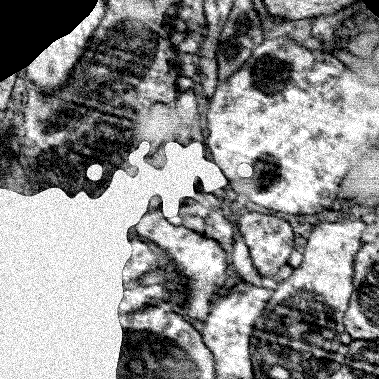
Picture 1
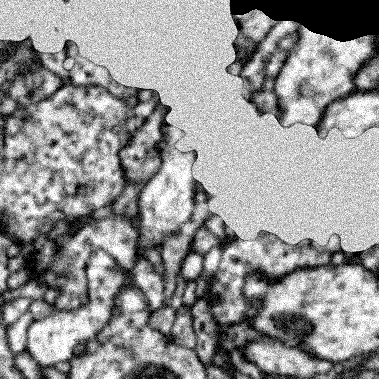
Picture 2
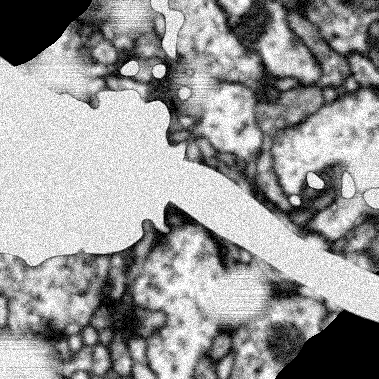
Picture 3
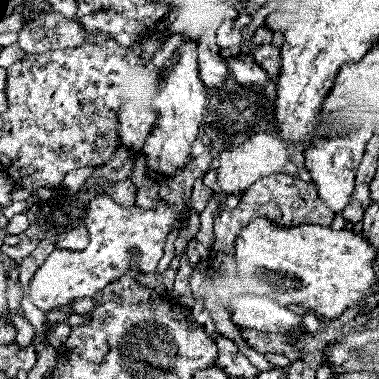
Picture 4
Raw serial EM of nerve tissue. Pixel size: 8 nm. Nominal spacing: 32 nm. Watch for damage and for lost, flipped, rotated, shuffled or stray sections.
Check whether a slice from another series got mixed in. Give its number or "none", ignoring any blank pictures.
1

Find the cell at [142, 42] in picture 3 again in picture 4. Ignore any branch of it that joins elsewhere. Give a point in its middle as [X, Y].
[269, 56]

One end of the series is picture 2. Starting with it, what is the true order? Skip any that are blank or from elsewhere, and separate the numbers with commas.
2, 4, 3

